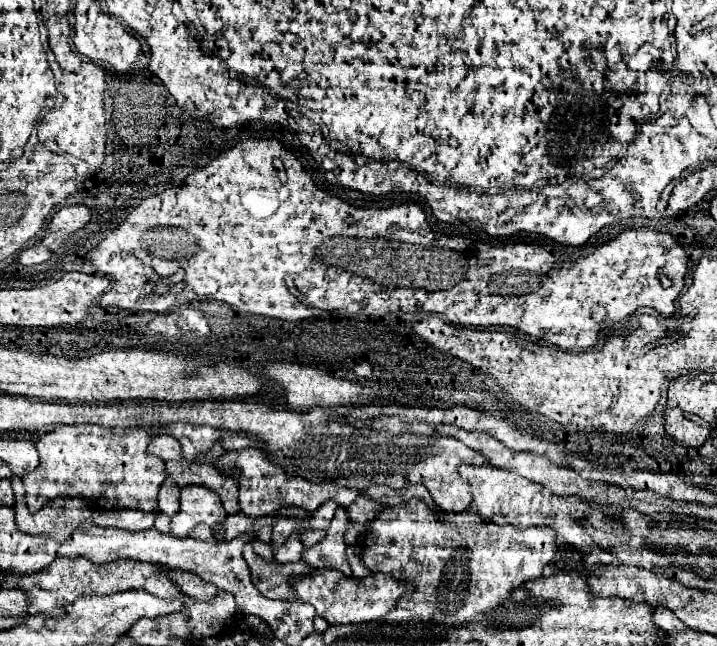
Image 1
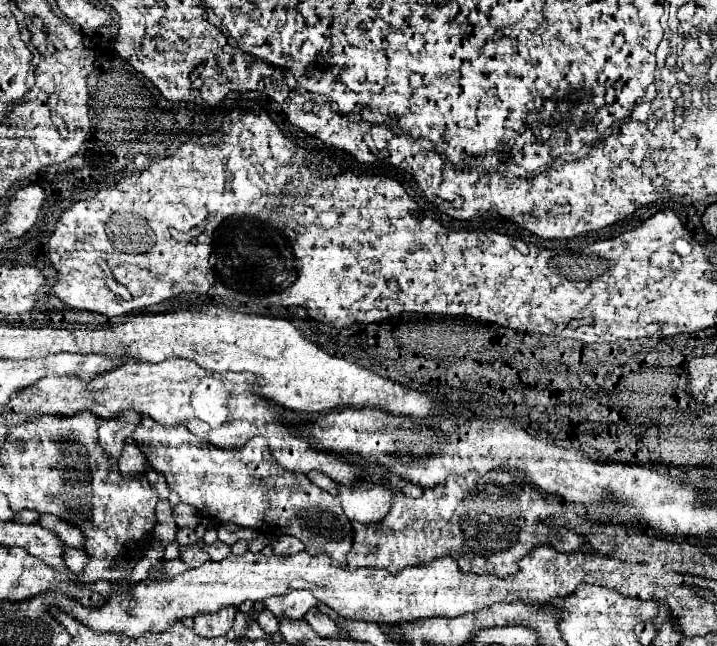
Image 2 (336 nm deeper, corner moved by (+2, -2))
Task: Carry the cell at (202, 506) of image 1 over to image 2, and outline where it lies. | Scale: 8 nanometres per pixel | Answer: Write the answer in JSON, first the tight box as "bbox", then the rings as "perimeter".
{"bbox":[134,416,352,566],"perimeter":[[[148,416],[142,418],[142,424],[134,430],[134,440],[146,460],[154,466],[154,470],[162,472],[168,488],[180,496],[180,502],[194,506],[204,518],[232,522],[240,528],[252,528],[264,534],[290,534],[302,540],[308,548],[308,554],[316,556],[326,552],[332,558],[334,566],[346,566],[346,554],[352,548],[352,524],[344,516],[340,500],[318,486],[314,486],[306,474],[290,472],[280,468],[274,458],[268,454],[266,440],[248,440],[242,448],[236,450],[220,450],[209,442],[192,436],[184,426],[162,426],[150,420]]]}

